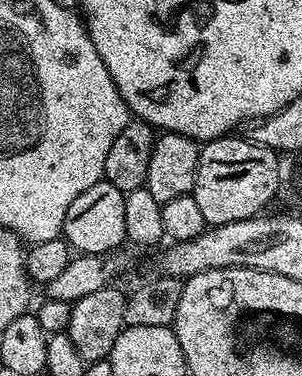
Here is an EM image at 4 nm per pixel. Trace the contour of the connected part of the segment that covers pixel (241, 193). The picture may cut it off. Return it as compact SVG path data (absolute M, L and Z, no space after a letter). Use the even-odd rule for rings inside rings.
M237 137L215 138L201 146L192 195L203 211L206 227L258 217L281 186L282 159L278 151L250 142L248 137Z

